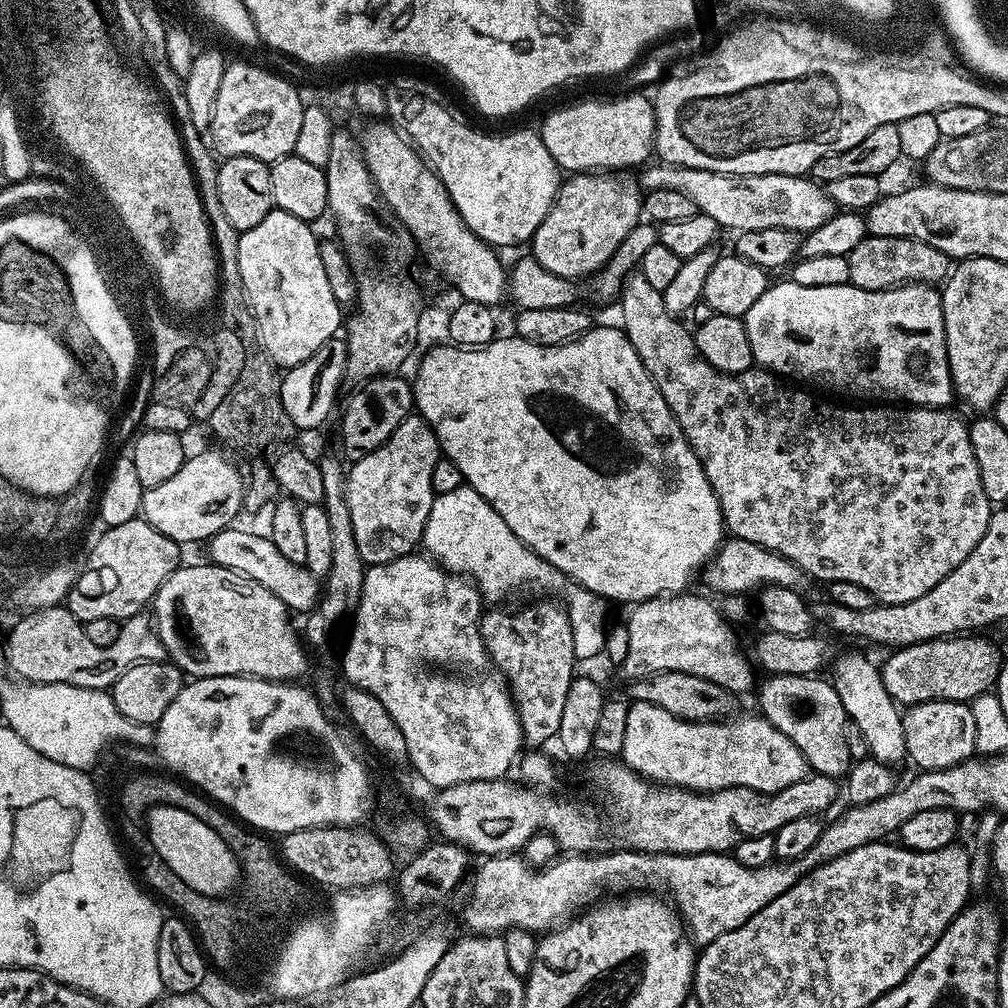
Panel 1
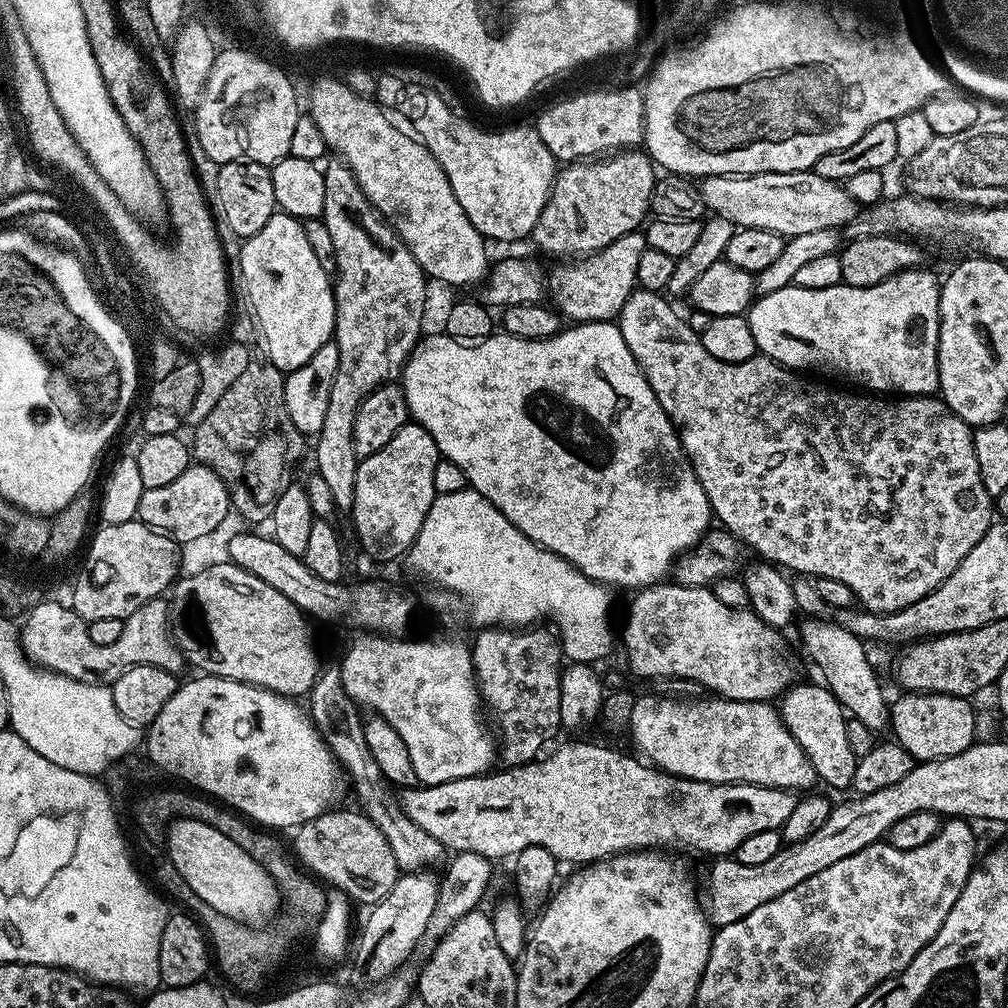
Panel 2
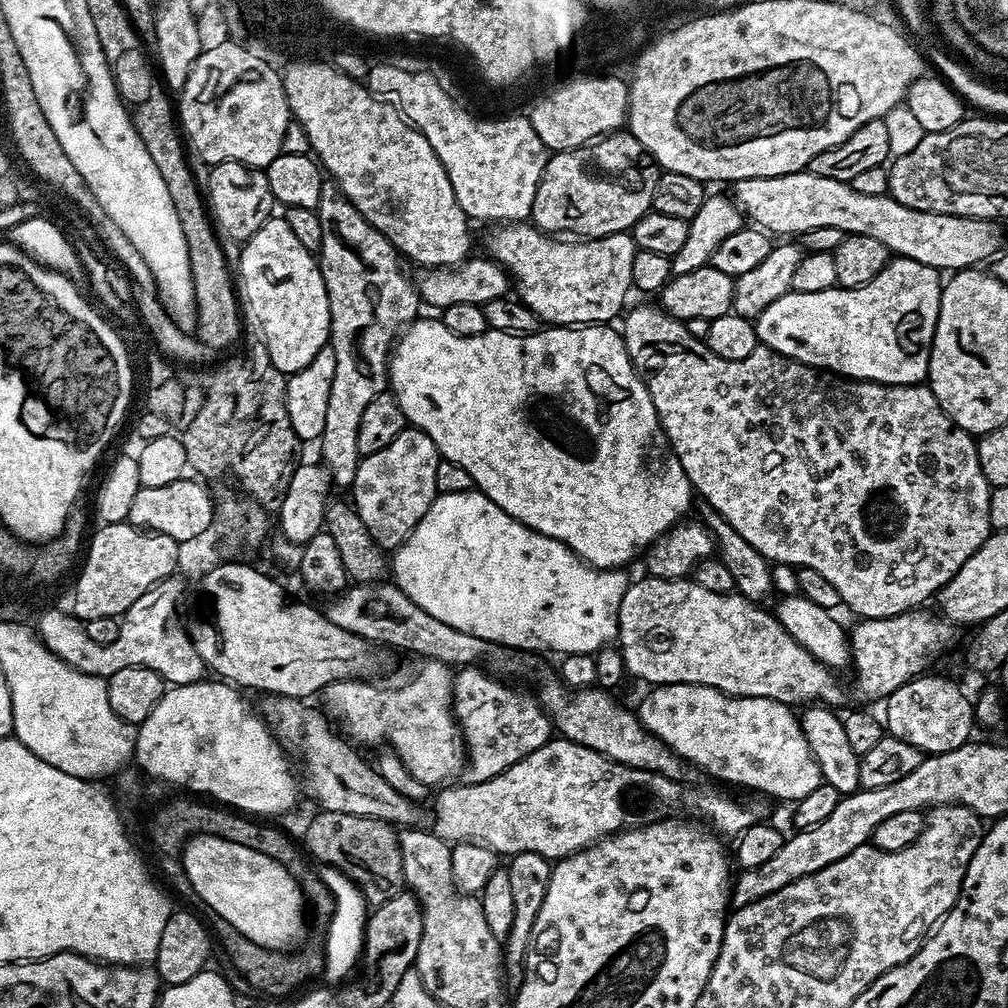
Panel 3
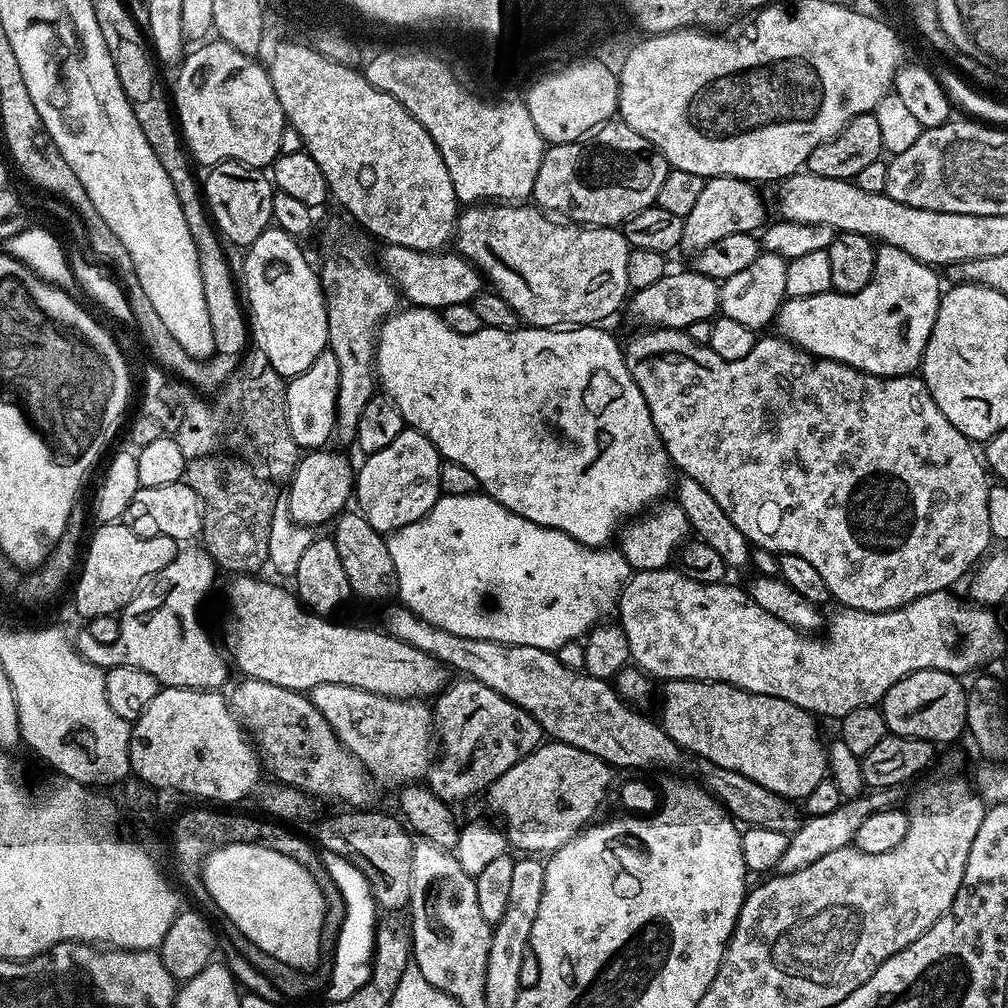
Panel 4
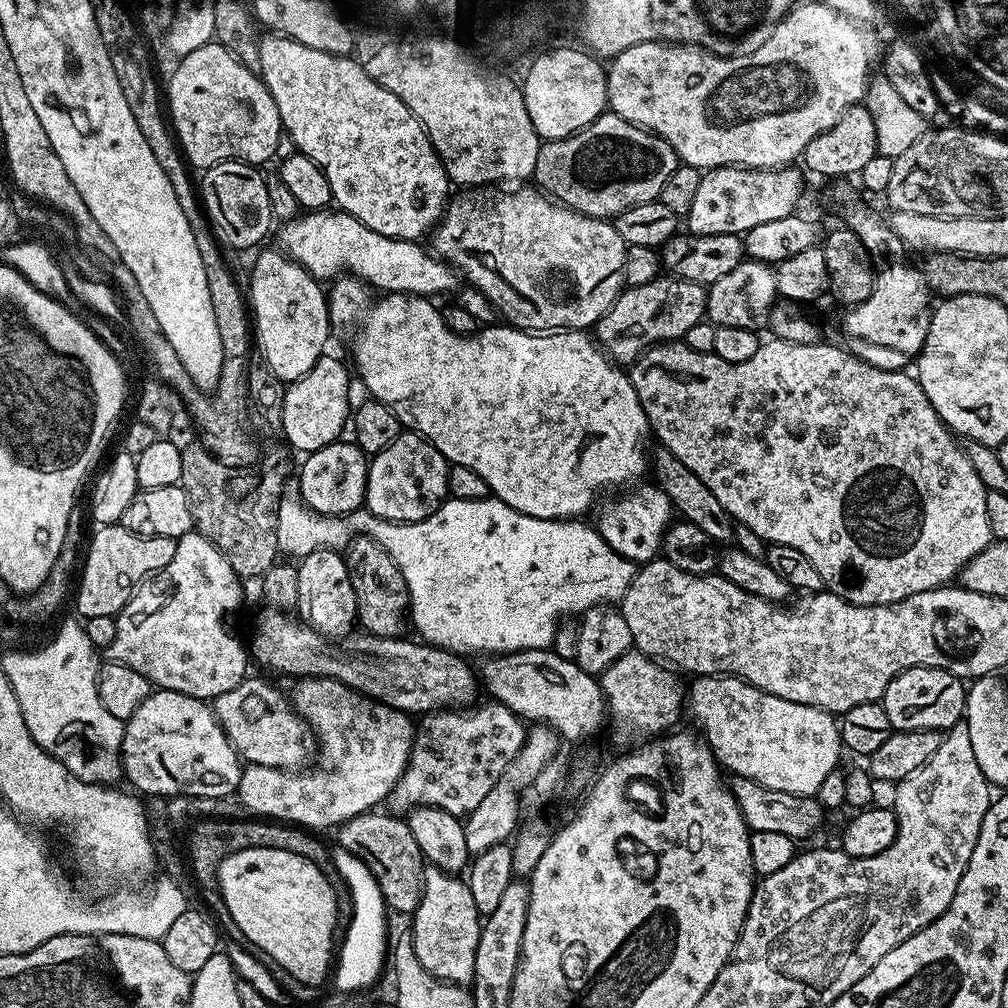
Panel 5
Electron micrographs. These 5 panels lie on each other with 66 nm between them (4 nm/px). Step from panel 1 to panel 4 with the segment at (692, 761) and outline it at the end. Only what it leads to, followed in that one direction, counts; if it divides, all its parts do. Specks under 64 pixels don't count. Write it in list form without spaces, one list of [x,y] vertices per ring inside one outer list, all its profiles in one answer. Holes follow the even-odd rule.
[[[670,680],[663,688],[664,705],[660,708],[658,720],[679,748],[695,752],[726,770],[746,774],[746,778],[758,782],[758,786],[766,786],[766,790],[779,796],[787,796],[793,802],[803,801],[810,790],[814,790],[814,786],[818,786],[818,782],[829,775],[826,744],[825,741],[820,741],[813,713],[782,698],[754,694],[732,684],[713,680]]]

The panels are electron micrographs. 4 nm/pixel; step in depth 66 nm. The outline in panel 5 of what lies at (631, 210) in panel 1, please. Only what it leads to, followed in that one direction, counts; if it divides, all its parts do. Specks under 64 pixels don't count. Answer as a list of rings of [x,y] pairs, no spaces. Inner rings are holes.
[[[601,110],[571,132],[566,132],[563,136],[547,137],[537,147],[534,180],[536,176],[537,182],[541,184],[537,185],[565,208],[573,208],[583,216],[615,218],[627,208],[659,200],[662,186],[666,186],[666,178],[670,178],[670,174],[681,163],[680,149],[659,129],[641,124],[630,116],[621,116],[618,112]]]

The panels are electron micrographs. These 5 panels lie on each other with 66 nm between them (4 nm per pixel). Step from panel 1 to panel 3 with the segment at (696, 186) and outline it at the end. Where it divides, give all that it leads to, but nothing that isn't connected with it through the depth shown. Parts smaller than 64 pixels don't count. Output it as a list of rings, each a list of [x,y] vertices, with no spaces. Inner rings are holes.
[[[807,170],[782,174],[778,178],[737,180],[731,188],[731,199],[736,201],[745,217],[755,227],[777,237],[780,235],[780,238],[796,238],[808,231],[834,227],[846,234],[878,238],[889,253],[914,258],[914,262],[922,262],[937,270],[983,265],[1002,248],[996,220],[914,210],[910,206],[902,206],[887,194],[858,194],[851,183],[834,178],[818,178],[818,174]]]

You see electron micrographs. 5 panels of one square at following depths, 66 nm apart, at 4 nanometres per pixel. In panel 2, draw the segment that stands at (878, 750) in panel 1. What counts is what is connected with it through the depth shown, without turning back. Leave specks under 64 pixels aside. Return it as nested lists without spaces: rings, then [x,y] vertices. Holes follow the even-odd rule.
[[[808,618],[800,628],[800,640],[808,651],[810,659],[821,672],[823,683],[834,694],[834,698],[843,706],[851,719],[862,722],[873,734],[879,728],[887,729],[890,724],[890,704],[884,701],[884,688],[868,661],[865,641],[860,640],[850,630],[836,623],[832,618]]]

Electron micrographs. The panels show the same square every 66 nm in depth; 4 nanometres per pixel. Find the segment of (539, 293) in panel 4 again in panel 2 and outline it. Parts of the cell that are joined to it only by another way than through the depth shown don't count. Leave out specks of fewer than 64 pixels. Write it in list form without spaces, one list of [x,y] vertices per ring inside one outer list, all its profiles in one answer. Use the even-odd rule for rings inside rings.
[[[637,230],[618,238],[610,246],[579,262],[560,262],[546,280],[551,303],[561,317],[572,322],[612,320],[619,317],[626,298],[637,291],[638,261],[642,259],[646,245],[643,231]]]

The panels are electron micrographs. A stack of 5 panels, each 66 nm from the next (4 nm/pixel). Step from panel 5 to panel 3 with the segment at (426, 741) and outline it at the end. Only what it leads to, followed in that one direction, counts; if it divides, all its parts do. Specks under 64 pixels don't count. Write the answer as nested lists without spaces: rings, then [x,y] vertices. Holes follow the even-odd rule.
[[[464,666],[455,673],[452,683],[452,702],[454,715],[464,737],[466,763],[462,769],[462,780],[466,784],[486,782],[498,774],[502,774],[510,766],[514,766],[526,754],[534,754],[538,746],[548,743],[554,736],[554,725],[547,712],[544,711],[535,695],[520,696],[516,688],[511,688],[503,679],[495,675],[487,676],[480,666]]]

